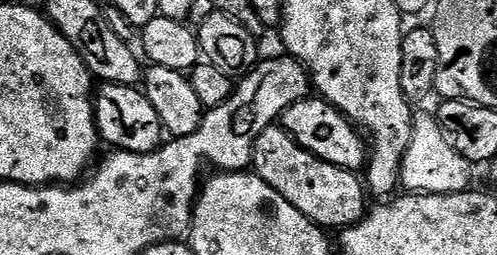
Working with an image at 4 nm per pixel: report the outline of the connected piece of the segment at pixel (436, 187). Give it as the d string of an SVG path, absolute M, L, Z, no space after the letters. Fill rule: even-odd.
M418 111L413 118L411 144L401 161L402 187L408 193L460 194L472 187L473 170L474 165L447 144L436 117L430 111Z

